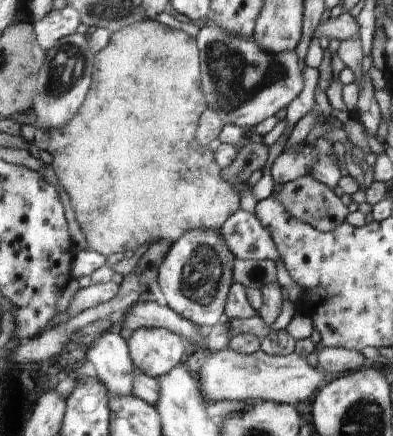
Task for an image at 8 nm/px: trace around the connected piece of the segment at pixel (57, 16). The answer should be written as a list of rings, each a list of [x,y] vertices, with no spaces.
[[[70,5],[64,9],[53,10],[44,20],[35,25],[38,40],[50,52],[53,46],[64,37],[76,34],[78,26],[82,24],[81,14],[77,8]]]

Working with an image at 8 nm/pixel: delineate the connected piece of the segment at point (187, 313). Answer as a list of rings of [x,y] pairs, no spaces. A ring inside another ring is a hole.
[[[200,227],[189,230],[171,246],[160,267],[157,282],[168,306],[198,326],[216,327],[226,316],[230,291],[234,282],[236,255],[221,230]]]

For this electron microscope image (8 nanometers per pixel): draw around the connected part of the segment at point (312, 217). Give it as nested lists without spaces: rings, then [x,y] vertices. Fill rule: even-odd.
[[[311,174],[282,183],[282,188],[275,192],[275,197],[294,218],[308,223],[323,233],[330,232],[334,227],[341,225],[349,214],[347,198],[338,197],[329,186],[318,182]]]

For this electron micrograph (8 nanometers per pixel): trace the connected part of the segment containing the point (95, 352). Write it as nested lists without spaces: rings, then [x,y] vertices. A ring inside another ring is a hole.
[[[118,330],[106,332],[89,345],[87,361],[96,368],[112,396],[136,396],[136,371],[138,366],[132,357],[130,342]]]

